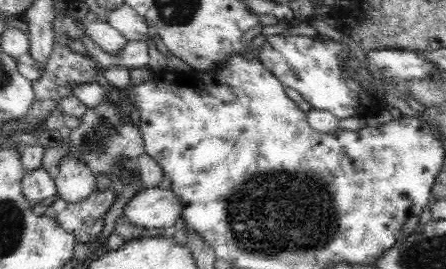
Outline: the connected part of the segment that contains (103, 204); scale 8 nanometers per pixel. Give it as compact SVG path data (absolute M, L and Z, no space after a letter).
M95 187L87 198L71 203L61 195L55 195L53 204L47 206L45 215L59 221L76 242L93 243L103 230L103 218L113 204L115 194L109 188Z

